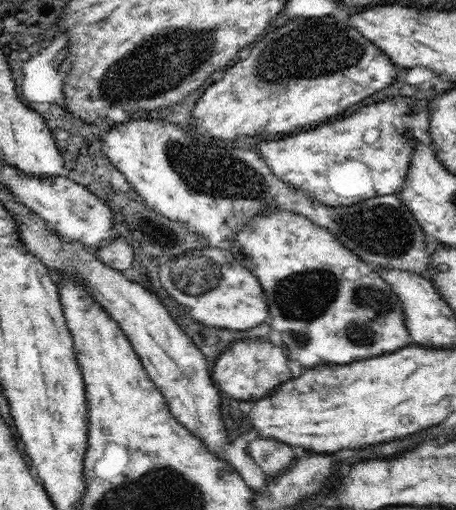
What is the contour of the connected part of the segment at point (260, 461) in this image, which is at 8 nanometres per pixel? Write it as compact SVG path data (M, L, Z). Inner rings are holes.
M272 438L252 440L247 446L247 451L268 478L281 476L296 458L288 444L276 442Z

